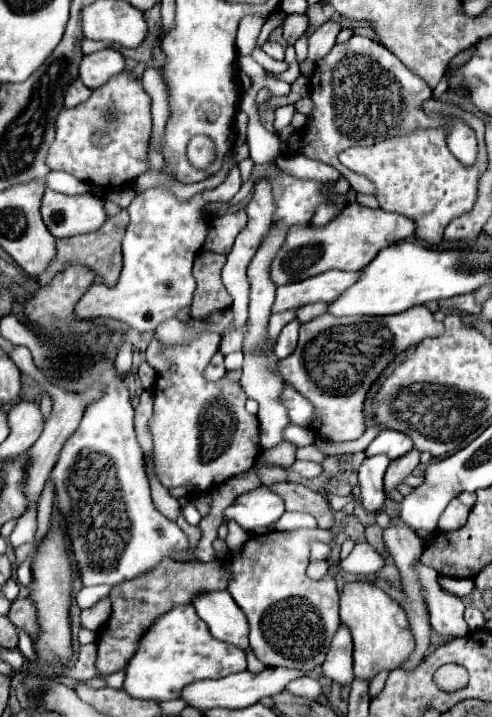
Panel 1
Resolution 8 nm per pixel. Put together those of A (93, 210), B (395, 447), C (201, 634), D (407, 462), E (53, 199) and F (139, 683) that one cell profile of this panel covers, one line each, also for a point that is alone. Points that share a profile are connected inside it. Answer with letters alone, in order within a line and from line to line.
A E
B
C F
D

